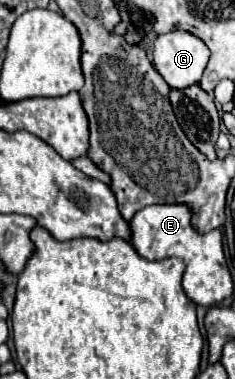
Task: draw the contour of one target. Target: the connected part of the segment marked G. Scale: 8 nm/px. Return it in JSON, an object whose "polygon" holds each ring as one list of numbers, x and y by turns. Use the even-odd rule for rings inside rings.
{"polygon":[[173,31,155,39,153,65,171,89,187,89,199,83,207,61,207,45,187,31]]}

